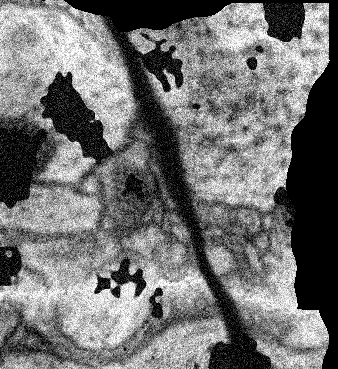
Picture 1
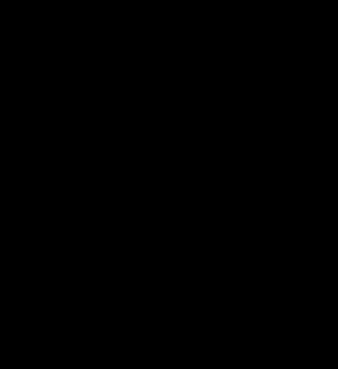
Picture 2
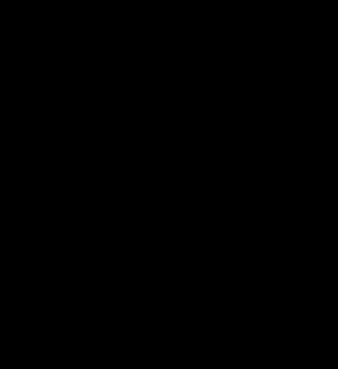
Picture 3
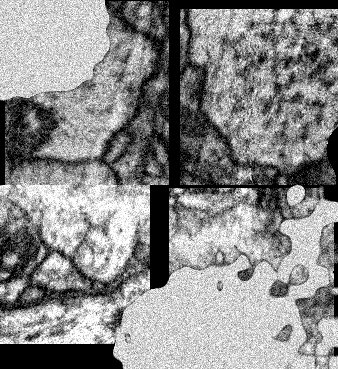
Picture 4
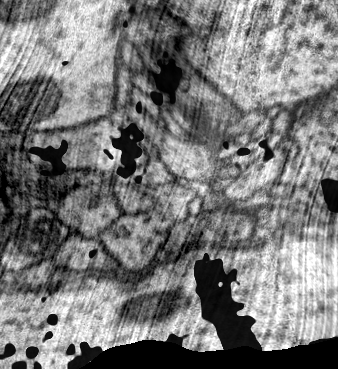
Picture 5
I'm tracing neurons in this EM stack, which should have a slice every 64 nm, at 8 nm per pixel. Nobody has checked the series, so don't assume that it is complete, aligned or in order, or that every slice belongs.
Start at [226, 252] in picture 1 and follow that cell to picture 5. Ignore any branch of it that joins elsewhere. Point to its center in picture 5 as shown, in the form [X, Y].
[265, 170]

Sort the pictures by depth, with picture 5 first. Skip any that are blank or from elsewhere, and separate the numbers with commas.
5, 4, 1

